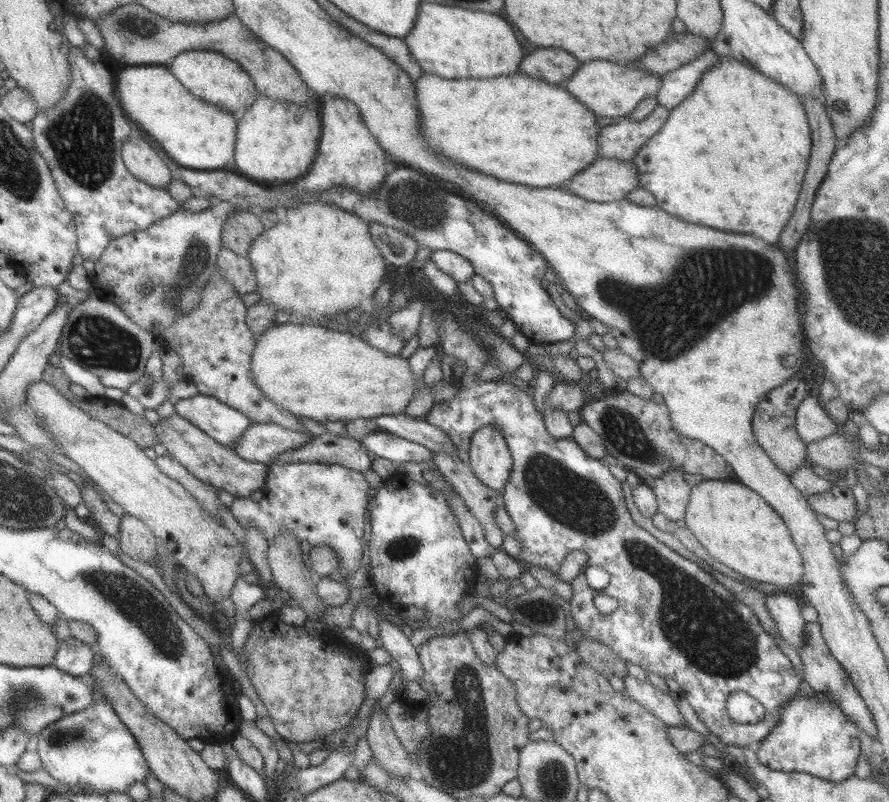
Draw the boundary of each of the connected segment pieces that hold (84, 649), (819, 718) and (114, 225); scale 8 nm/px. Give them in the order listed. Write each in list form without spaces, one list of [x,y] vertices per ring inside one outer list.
[[[76,637],[59,643],[53,665],[80,678],[88,676],[96,658],[95,645],[86,644]]]
[[[794,695],[783,704],[778,724],[761,741],[755,762],[780,772],[805,772],[830,782],[854,776],[860,756],[859,726],[828,695]]]
[[[80,46],[68,49],[67,64],[70,64],[72,80],[64,98],[56,106],[36,113],[29,125],[33,132],[33,145],[46,159],[58,192],[67,210],[73,214],[79,254],[95,263],[100,260],[111,240],[149,228],[156,221],[174,214],[180,208],[180,203],[166,189],[146,184],[128,172],[122,156],[123,146],[124,141],[135,134],[135,130],[119,105],[114,76],[110,70],[100,61],[92,62]]]

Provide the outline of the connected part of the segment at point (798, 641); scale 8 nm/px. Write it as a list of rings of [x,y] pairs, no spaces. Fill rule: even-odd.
[[[768,593],[764,604],[780,634],[798,650],[805,643],[805,620],[800,604],[786,594]]]

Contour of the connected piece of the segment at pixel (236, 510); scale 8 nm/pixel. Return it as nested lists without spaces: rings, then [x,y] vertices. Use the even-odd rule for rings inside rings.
[[[298,463],[291,465],[272,465],[268,468],[267,483],[262,488],[264,496],[260,500],[252,497],[237,497],[229,510],[240,526],[255,526],[264,539],[272,545],[274,537],[278,537],[282,530],[288,530],[300,542],[310,543],[313,547],[329,547],[338,555],[340,564],[335,577],[345,583],[345,580],[360,570],[365,542],[363,540],[364,526],[366,526],[366,510],[369,506],[369,483],[364,473],[344,468],[340,464]]]

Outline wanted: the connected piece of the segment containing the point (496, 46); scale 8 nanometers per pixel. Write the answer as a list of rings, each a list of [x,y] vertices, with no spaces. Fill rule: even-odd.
[[[422,2],[412,30],[403,39],[424,72],[447,79],[487,79],[518,73],[524,59],[524,50],[504,18],[444,4]]]

